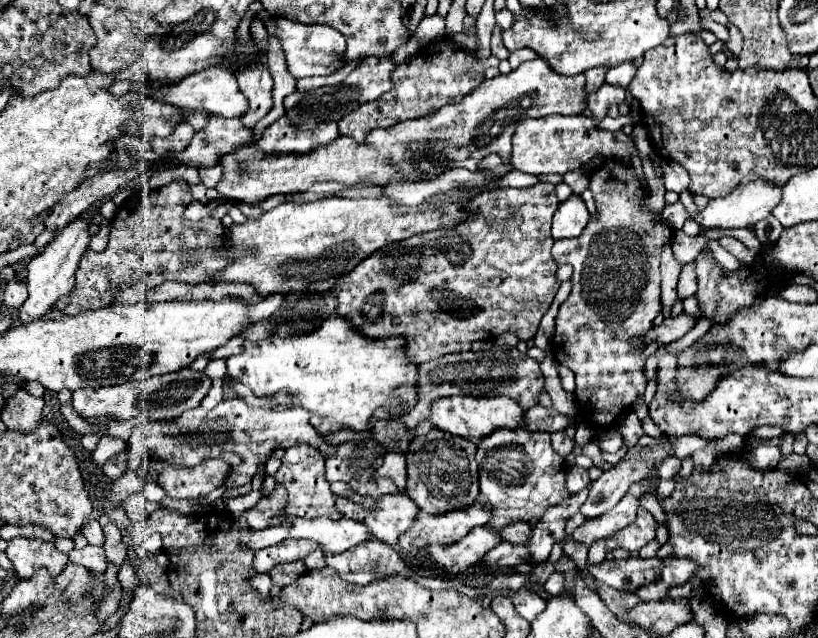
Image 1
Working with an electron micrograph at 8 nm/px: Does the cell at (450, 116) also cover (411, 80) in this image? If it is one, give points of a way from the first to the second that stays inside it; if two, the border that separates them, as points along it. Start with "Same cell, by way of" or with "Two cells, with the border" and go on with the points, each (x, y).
Two cells, with the border (399, 123), (425, 117), (427, 114), (432, 114), (438, 111), (440, 107), (449, 104), (461, 105), (466, 95), (478, 88)

